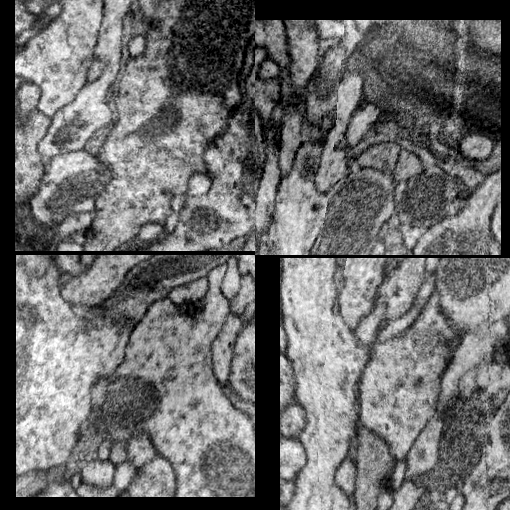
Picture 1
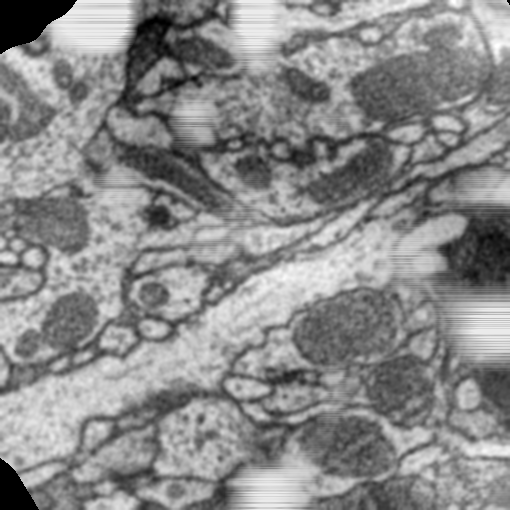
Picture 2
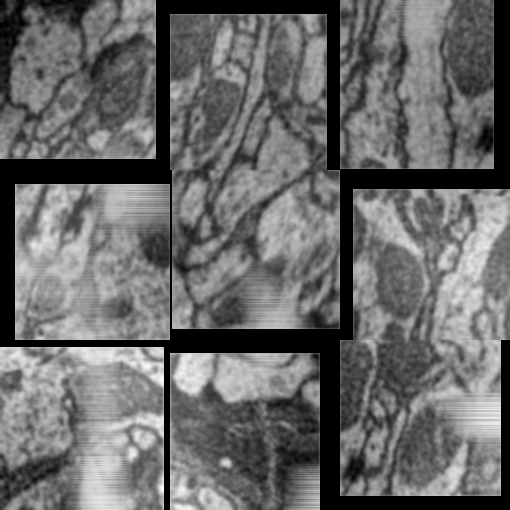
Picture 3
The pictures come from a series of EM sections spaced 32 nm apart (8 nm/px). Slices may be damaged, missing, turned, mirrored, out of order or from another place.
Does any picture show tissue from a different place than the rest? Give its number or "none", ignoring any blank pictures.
none

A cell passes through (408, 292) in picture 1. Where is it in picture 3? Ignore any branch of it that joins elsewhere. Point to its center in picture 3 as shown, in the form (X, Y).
(375, 450)

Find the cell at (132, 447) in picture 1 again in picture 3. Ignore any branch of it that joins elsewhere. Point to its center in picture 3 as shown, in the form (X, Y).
(144, 438)

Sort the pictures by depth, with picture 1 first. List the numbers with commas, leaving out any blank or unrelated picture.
1, 2, 3

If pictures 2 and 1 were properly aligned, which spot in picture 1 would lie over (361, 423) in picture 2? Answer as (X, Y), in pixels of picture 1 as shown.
(436, 246)

